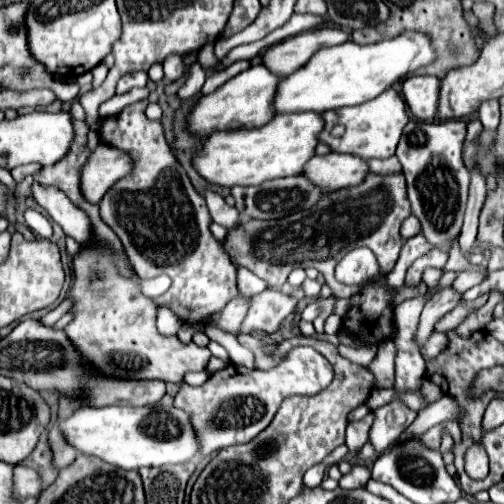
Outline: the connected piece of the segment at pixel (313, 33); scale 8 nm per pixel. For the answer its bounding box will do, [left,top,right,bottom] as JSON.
[262,28,348,76]

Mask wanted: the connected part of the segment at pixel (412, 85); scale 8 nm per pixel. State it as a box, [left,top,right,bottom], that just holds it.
[402,76,440,122]

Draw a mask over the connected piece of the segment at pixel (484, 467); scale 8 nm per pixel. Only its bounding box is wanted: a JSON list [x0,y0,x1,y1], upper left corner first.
[464,443,488,480]

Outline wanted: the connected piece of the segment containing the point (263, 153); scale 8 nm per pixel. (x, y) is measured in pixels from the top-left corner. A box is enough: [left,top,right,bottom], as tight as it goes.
[192,112,324,188]

